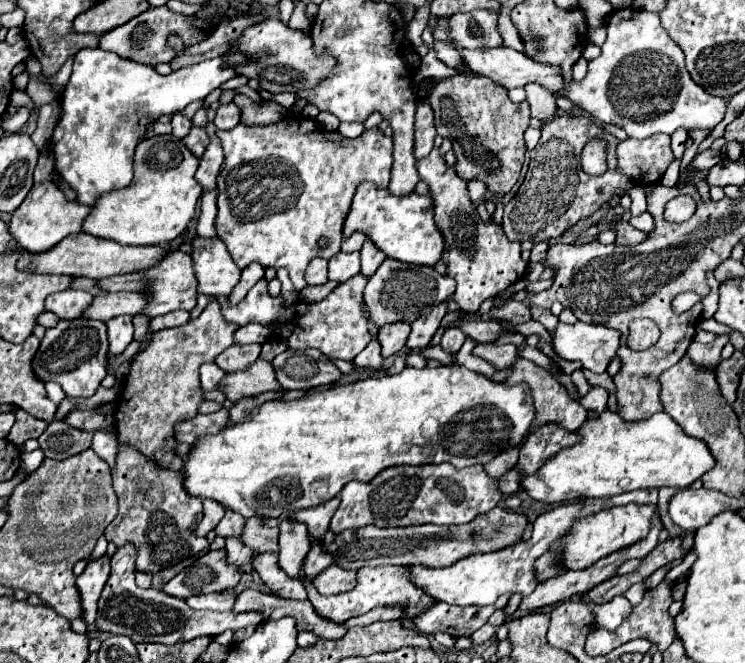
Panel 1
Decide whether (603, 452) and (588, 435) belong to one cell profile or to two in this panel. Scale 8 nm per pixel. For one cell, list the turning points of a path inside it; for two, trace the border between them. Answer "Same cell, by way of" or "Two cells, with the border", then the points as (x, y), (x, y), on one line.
Same cell, by way of (594, 447)

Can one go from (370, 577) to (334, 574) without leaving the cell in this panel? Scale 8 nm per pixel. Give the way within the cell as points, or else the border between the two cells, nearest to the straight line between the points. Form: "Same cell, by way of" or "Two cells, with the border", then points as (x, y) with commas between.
Two cells, with the border (311, 585), (316, 591), (327, 596), (349, 592), (357, 583), (358, 571)

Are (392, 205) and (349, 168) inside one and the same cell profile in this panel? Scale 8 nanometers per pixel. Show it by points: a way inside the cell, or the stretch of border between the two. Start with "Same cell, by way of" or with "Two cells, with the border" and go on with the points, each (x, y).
Two cells, with the border (344, 239), (343, 224), (359, 184), (371, 181), (379, 188), (388, 189)

